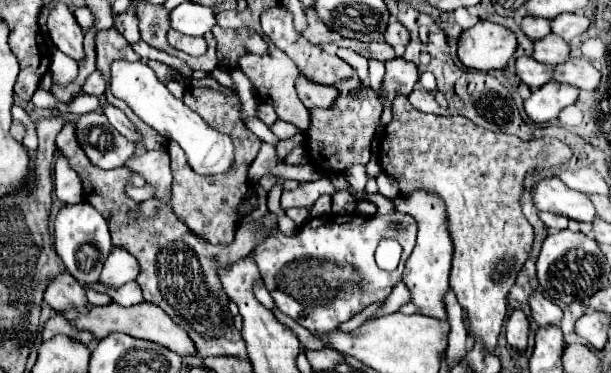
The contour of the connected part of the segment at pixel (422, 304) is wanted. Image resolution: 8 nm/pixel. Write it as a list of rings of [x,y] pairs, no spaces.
[[[414,190],[408,196],[392,198],[392,202],[394,202],[396,210],[412,214],[412,218],[418,222],[418,240],[416,240],[416,246],[414,246],[410,258],[406,260],[406,268],[404,268],[404,284],[412,292],[412,302],[426,316],[446,320],[446,310],[444,310],[442,298],[448,290],[448,276],[450,276],[450,262],[452,262],[454,246],[452,246],[452,238],[450,238],[448,224],[446,224],[444,200],[432,192]]]

